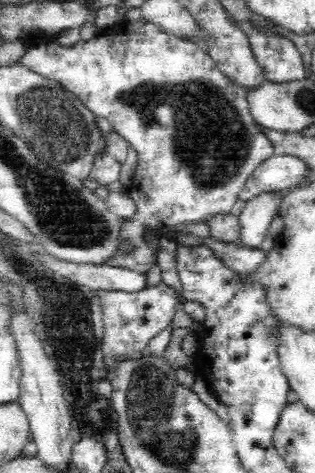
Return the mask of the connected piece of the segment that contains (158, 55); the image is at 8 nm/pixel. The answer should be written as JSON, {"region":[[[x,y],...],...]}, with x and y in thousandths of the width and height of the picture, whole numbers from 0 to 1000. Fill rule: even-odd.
{"region":[[[454,36],[438,40],[438,44],[403,44],[390,61],[381,61],[381,70],[362,66],[359,74],[317,72],[298,85],[273,89],[248,85],[222,99],[190,97],[178,87],[159,87],[152,91],[130,89],[102,95],[70,118],[63,131],[89,148],[105,150],[108,156],[133,159],[133,165],[184,171],[213,192],[222,192],[241,203],[295,239],[302,249],[343,254],[359,277],[381,285],[387,294],[400,296],[406,309],[438,326],[432,328],[438,334],[435,353],[400,404],[400,410],[425,425],[432,448],[419,461],[410,461],[390,474],[390,486],[375,488],[375,529],[362,531],[362,537],[337,548],[330,560],[349,558],[356,564],[419,571],[463,584],[476,567],[489,558],[502,558],[502,514],[511,501],[533,505],[559,501],[562,493],[571,493],[571,486],[562,486],[562,482],[571,482],[578,474],[654,471],[673,459],[730,455],[737,436],[749,429],[756,408],[775,395],[790,370],[819,349],[870,328],[867,307],[810,268],[810,258],[794,237],[794,222],[787,220],[784,192],[771,184],[752,184],[752,180],[733,178],[730,167],[721,167],[705,150],[692,146],[692,140],[654,112],[654,106],[635,101],[635,97],[622,97],[603,85],[578,82],[571,76],[556,76],[552,72],[533,72],[508,55],[460,44]],[[470,495],[483,497],[489,507],[467,505]]]}

